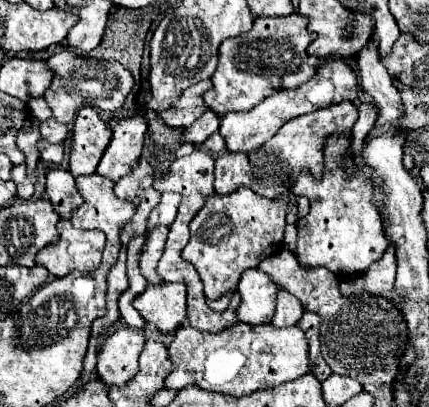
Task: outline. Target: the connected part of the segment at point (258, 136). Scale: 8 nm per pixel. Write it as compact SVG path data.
M328 59L324 65L316 69L316 75L310 81L302 83L300 87L276 91L274 95L266 97L262 103L258 103L250 111L226 113L224 121L220 123L220 135L224 137L228 151L250 153L258 149L266 139L276 135L278 129L286 121L318 111L318 109L326 109L330 105L338 105L342 101L356 101L356 99L358 99L358 81L356 81L356 73L352 71L352 67L346 65L342 59Z

